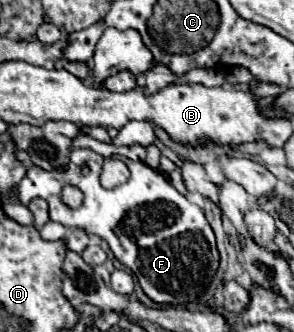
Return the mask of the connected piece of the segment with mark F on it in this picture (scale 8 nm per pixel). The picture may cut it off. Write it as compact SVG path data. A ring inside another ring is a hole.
M73 149L67 165L55 171L29 167L27 175L17 185L19 201L29 205L31 199L43 197L49 203L51 221L59 221L65 227L75 227L107 241L115 259L135 273L143 291L155 303L197 303L219 265L219 253L211 225L207 223L203 211L189 203L185 195L181 195L165 179L165 175L157 173L143 161L131 161L121 155L115 155L115 159L121 159L131 171L129 181L115 189L103 189L99 183L99 173L103 167L101 155L91 149ZM83 163L89 163L91 167L87 175L81 173ZM65 185L75 185L83 191L83 205L79 209L69 209L61 201L59 191Z

